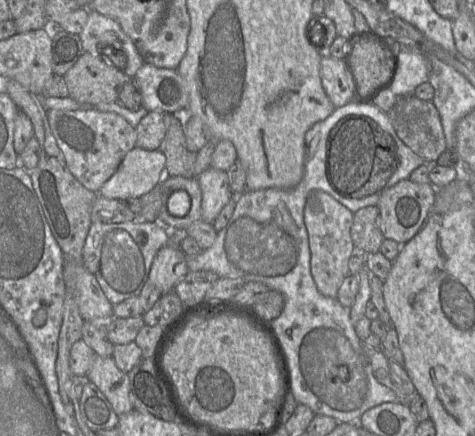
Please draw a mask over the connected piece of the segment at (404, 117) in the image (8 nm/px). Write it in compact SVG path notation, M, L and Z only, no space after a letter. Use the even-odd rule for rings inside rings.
M415 95L398 97L395 105L386 112L398 137L427 164L436 164L447 149L440 115L432 101L420 100Z

